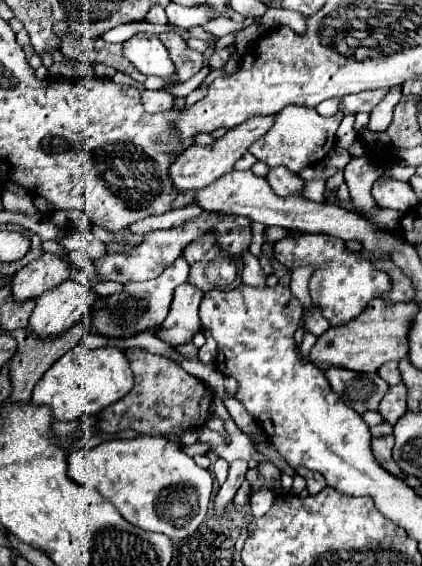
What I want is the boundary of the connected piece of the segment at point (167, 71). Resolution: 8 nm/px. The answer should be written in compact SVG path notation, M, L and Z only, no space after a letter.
M138 33L122 43L122 55L144 75L168 77L174 73L168 51L156 35Z

